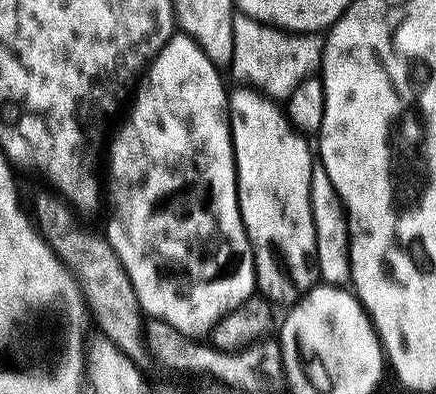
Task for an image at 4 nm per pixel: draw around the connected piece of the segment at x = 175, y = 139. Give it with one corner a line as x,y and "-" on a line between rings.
182,33
172,34
171,40
159,50
158,55
151,60
145,74
140,78
137,84
137,90
133,95
133,102
130,104
131,112
127,115
127,120
119,127
119,132
115,136
110,136
109,150
105,155
105,163
107,159
107,179
105,175
105,191
111,194
111,220
107,223
105,234
107,239
113,245
113,249
117,253
117,257
121,257
121,265
125,265
125,269
129,273
129,281
133,281
133,289
137,293
137,301
143,306
144,312
152,319
164,319
169,325
173,325
173,329
177,329
183,335
192,337
203,337
210,332
211,326
216,323
223,315
228,315
233,309
237,309
247,299
250,299
253,292
256,290
255,285
255,258
251,252
251,242
247,236
247,230
243,228
243,218
239,212
239,185
235,181
235,151
231,148
231,124
227,114
227,97
229,94
228,88
223,88
223,79
220,68
209,61
209,57
205,57
205,53
196,45
191,38

